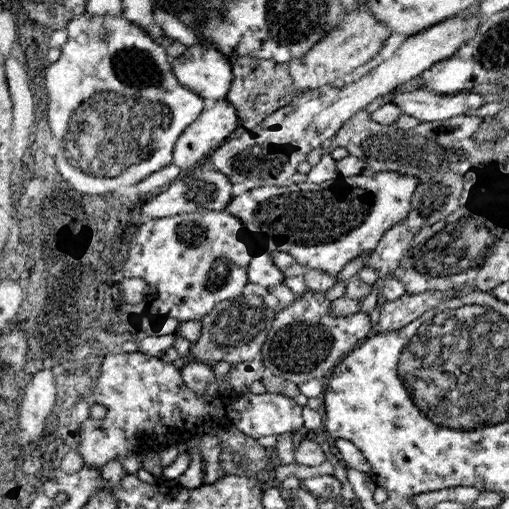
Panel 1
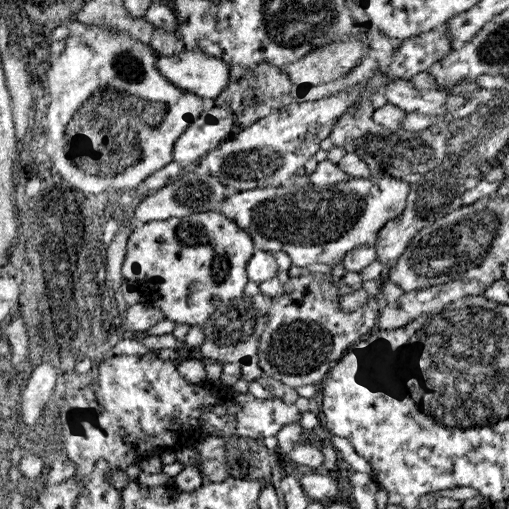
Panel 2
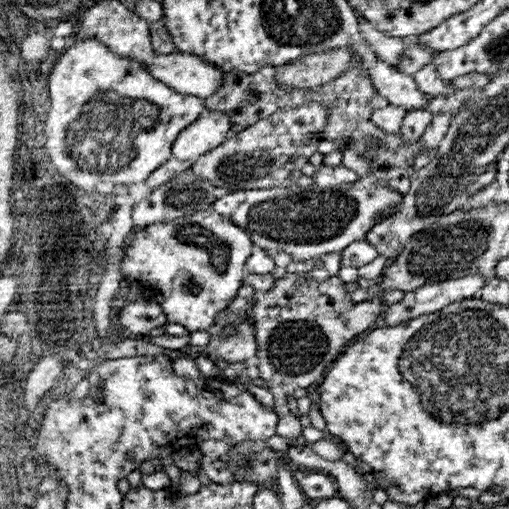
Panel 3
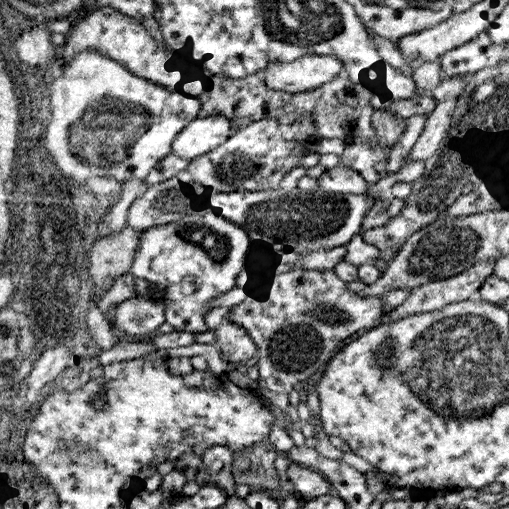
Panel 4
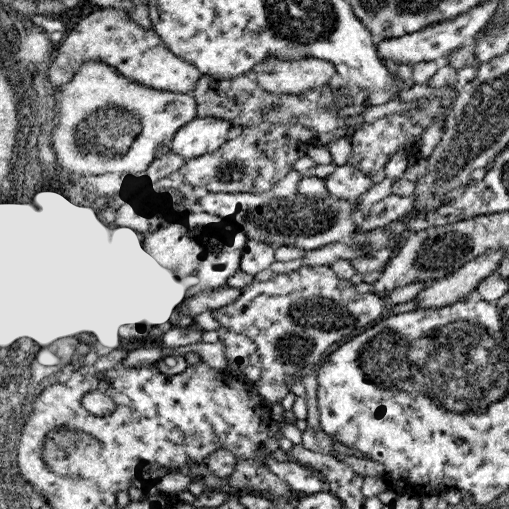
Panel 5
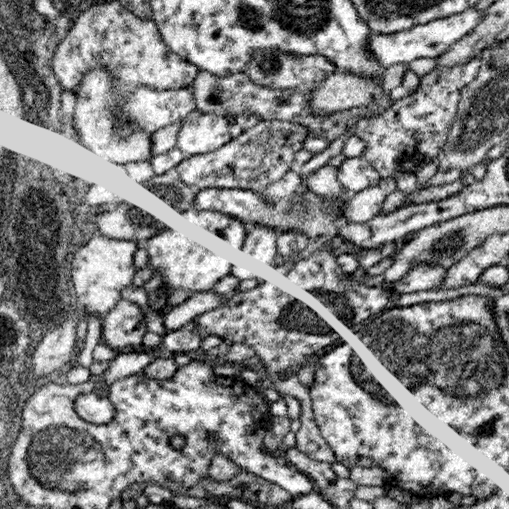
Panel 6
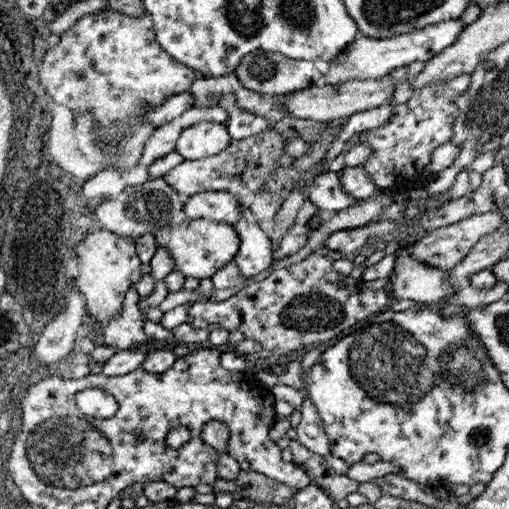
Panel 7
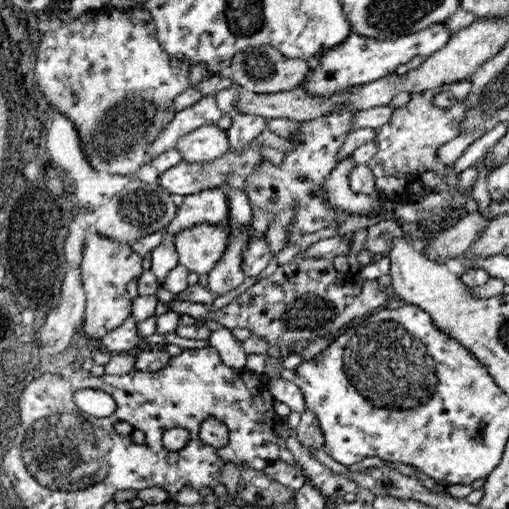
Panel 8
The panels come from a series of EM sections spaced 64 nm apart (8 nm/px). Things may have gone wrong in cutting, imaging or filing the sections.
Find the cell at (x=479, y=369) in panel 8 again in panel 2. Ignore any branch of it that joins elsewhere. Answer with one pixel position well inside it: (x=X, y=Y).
(x=449, y=401)

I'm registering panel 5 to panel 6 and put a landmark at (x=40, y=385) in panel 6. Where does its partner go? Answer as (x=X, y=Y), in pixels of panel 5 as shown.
(x=43, y=381)

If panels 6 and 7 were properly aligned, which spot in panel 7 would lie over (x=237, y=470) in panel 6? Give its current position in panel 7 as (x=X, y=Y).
(x=240, y=466)

